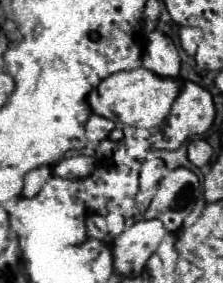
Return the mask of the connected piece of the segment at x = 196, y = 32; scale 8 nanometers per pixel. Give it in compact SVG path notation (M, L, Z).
M189 26L189 28L181 28L181 32L179 32L181 46L183 46L183 50L185 50L189 56L195 54L199 38L201 38L201 30L199 30L199 28L191 28L191 26Z

